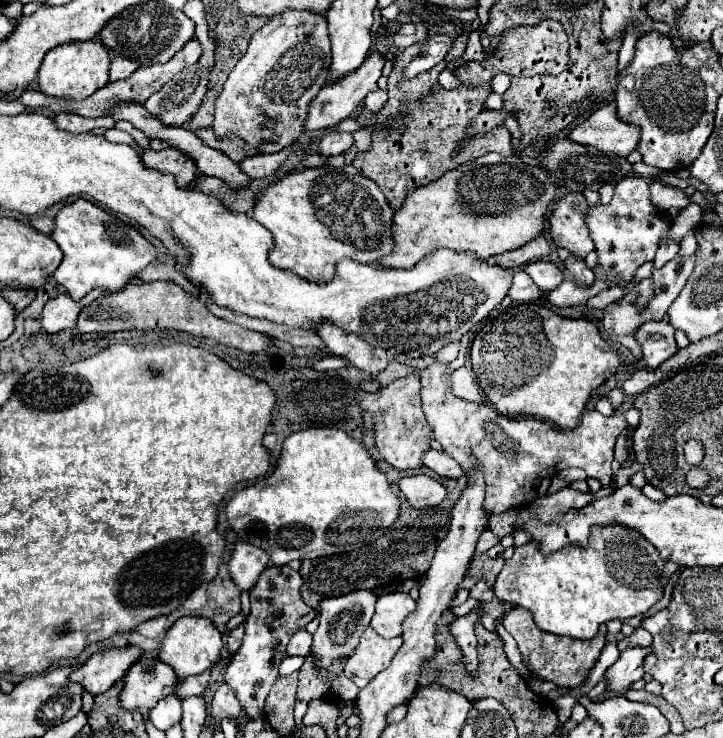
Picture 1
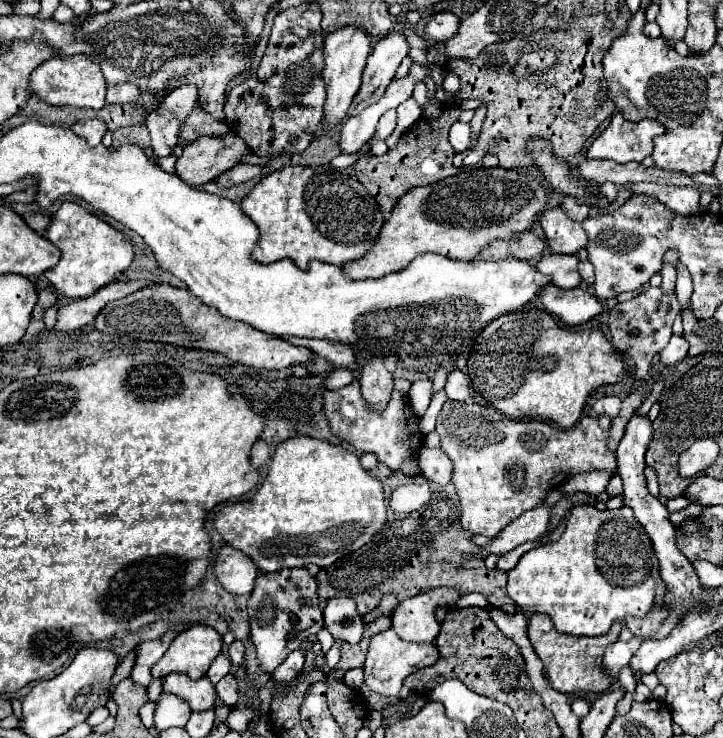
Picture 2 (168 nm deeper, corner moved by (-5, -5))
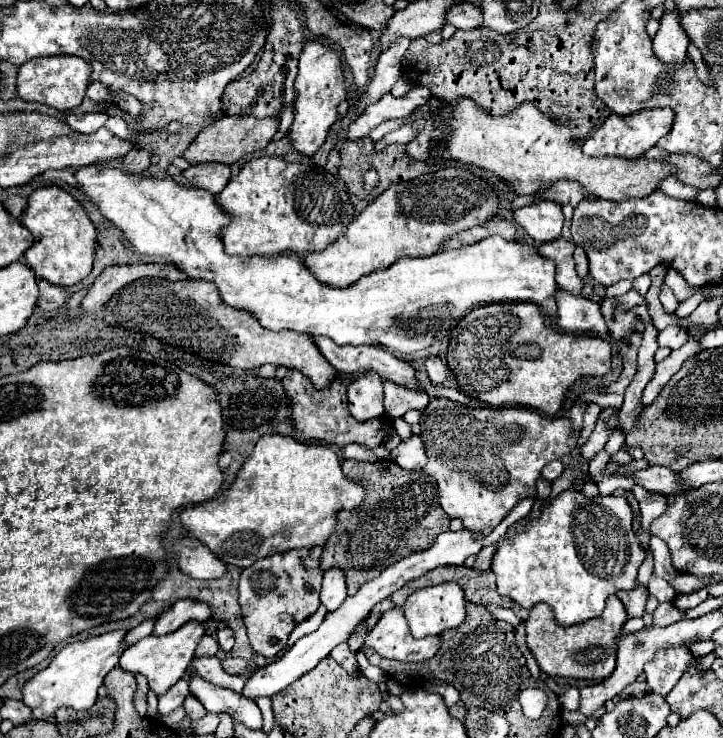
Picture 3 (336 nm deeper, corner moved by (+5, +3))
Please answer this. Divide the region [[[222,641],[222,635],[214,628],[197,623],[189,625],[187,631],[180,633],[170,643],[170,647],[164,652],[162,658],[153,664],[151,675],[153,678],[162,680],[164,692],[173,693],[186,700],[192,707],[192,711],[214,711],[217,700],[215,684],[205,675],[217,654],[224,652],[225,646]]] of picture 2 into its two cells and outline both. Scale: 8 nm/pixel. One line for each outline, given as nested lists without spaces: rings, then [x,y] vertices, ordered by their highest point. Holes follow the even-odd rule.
[[[189,625],[187,631],[179,634],[156,664],[153,664],[153,678],[163,679],[169,674],[186,674],[192,680],[200,680],[210,669],[217,654],[225,650],[222,635],[206,625]]]
[[[173,673],[161,680],[163,691],[186,700],[192,711],[215,710],[217,700],[215,684],[205,675],[200,680],[192,680],[186,674]]]

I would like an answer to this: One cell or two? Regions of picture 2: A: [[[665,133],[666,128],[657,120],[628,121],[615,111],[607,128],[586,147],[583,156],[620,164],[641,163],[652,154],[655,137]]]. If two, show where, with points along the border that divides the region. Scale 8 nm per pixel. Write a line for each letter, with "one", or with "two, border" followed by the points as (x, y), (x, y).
A: one

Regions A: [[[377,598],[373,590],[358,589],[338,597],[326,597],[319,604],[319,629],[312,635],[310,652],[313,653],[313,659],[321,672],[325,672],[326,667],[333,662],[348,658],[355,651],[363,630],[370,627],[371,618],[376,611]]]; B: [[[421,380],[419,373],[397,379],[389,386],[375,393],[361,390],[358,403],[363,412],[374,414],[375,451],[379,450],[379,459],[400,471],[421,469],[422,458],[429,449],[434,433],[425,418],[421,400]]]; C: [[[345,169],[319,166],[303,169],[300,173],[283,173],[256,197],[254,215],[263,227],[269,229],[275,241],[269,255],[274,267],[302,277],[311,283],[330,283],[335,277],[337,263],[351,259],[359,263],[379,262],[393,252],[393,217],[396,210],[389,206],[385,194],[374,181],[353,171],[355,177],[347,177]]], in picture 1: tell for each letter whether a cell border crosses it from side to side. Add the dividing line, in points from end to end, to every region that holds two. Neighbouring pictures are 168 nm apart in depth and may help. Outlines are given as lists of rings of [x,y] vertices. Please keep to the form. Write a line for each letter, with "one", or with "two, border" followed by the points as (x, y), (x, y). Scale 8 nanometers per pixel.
A: one
B: one
C: one

